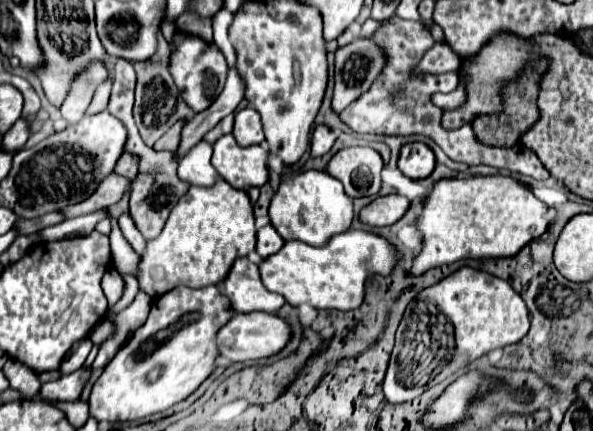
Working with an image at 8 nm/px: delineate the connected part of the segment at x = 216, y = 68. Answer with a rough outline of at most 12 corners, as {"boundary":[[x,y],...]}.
{"boundary":[[176,36],[170,72],[194,112],[226,82],[212,42]]}

